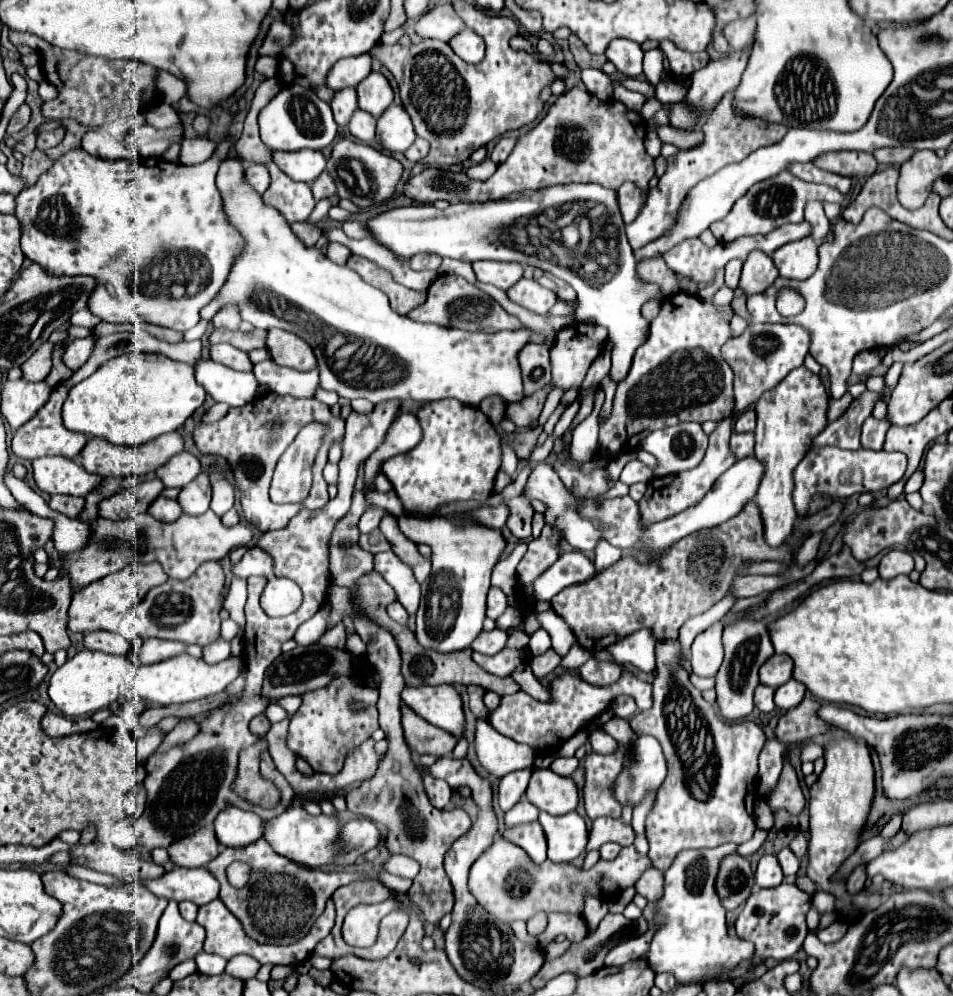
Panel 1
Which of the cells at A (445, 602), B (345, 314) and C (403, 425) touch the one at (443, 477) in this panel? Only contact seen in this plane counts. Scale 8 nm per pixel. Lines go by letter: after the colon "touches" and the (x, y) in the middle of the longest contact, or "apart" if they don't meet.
A: touches (419, 518)
B: touches (450, 397)
C: touches (412, 447)

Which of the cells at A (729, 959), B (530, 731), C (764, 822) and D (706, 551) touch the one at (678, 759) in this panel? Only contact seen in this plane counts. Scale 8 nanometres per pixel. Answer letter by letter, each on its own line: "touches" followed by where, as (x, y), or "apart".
A: touches (699, 848)
B: touches (652, 700)
C: touches (754, 816)
D: touches (667, 638)

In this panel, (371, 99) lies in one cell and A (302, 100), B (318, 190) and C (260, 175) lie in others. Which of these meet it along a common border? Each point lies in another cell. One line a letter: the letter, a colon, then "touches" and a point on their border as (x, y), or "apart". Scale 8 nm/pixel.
A: apart
B: apart
C: apart

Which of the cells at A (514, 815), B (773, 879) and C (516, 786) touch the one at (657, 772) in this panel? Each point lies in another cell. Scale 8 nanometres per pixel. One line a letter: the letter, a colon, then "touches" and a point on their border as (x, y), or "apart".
A: apart
B: apart
C: apart

